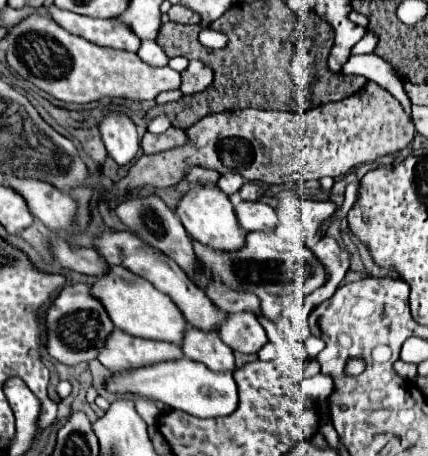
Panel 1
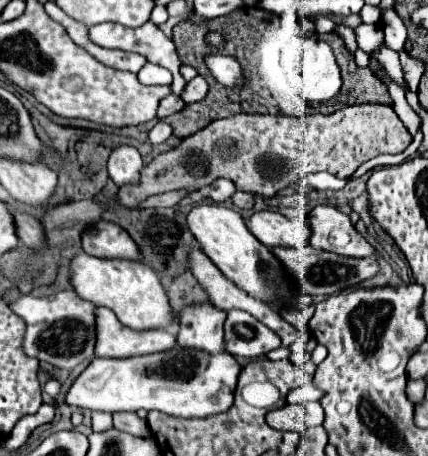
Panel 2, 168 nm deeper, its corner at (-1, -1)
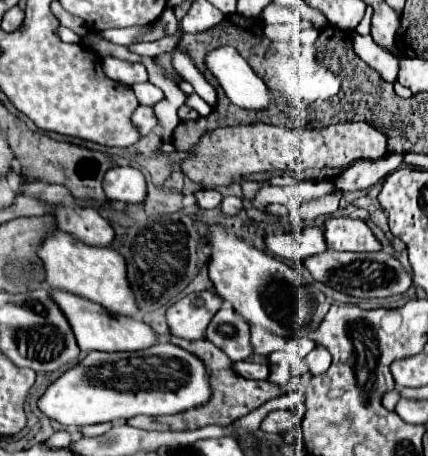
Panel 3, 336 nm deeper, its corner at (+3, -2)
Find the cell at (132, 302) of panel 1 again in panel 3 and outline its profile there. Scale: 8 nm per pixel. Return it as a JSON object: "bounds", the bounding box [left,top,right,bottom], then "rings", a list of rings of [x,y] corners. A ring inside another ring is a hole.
{"bounds":[37,230,139,316],"rings":[[[55,230],[37,252],[47,270],[47,286],[53,290],[63,290],[101,304],[115,316],[135,316],[139,304],[135,292],[127,278],[127,264],[121,254],[113,248],[95,248],[79,242],[63,230]]]}

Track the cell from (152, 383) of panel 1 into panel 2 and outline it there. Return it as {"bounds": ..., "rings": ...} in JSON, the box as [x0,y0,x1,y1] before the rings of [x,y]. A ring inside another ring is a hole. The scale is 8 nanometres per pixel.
{"bounds":[65,345,241,419],"rings":[[[175,345],[163,353],[107,359],[95,357],[89,367],[73,381],[65,395],[65,403],[89,411],[161,411],[173,417],[199,419],[215,413],[223,413],[233,403],[235,381],[241,373],[241,365],[229,353],[203,353],[201,349],[183,349]]]}

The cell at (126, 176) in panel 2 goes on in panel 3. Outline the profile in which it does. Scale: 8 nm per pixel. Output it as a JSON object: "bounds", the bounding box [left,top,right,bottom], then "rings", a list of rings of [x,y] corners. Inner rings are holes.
{"bounds":[103,166,147,204],"rings":[[[113,166],[107,170],[103,178],[103,190],[107,200],[123,202],[123,204],[137,204],[145,202],[147,184],[141,170],[133,166]]]}

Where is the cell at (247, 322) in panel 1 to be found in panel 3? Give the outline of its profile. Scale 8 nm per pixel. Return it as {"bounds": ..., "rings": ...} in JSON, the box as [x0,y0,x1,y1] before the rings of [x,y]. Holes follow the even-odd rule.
{"bounds":[207,308,253,362],"rings":[[[221,308],[215,314],[207,328],[207,340],[221,348],[233,362],[253,356],[249,324],[233,308]]]}

